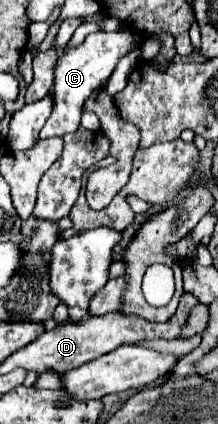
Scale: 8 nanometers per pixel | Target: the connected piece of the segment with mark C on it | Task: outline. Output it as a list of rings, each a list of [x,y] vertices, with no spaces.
[[[122,30],[122,32],[96,32],[88,34],[80,46],[64,46],[58,52],[58,60],[54,66],[54,82],[52,82],[52,112],[46,120],[40,138],[52,138],[52,136],[64,136],[68,132],[74,132],[80,128],[80,116],[84,102],[90,98],[90,94],[98,88],[102,88],[118,60],[132,48],[138,46],[136,32]]]

